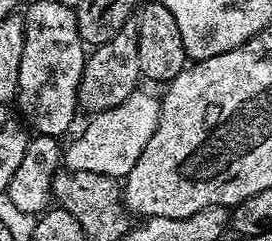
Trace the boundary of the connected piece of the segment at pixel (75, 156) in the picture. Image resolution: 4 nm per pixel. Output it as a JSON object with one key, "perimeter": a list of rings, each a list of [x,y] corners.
{"perimeter":[[[137,92],[122,104],[95,115],[92,123],[73,140],[62,154],[62,162],[72,172],[98,172],[110,174],[113,178],[123,179],[134,168],[142,148],[150,144],[154,128],[158,128],[160,119],[160,98],[157,95]]]}

